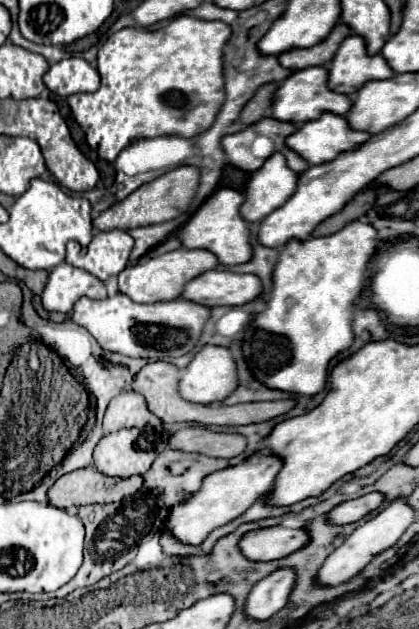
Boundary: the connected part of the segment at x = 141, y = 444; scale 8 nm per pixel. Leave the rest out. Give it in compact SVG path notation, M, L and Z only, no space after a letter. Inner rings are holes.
M143 427L143 429L121 429L115 433L105 435L99 445L93 451L93 461L95 469L103 475L109 477L121 477L127 479L131 475L143 475L159 455L157 451L157 431L153 427Z

